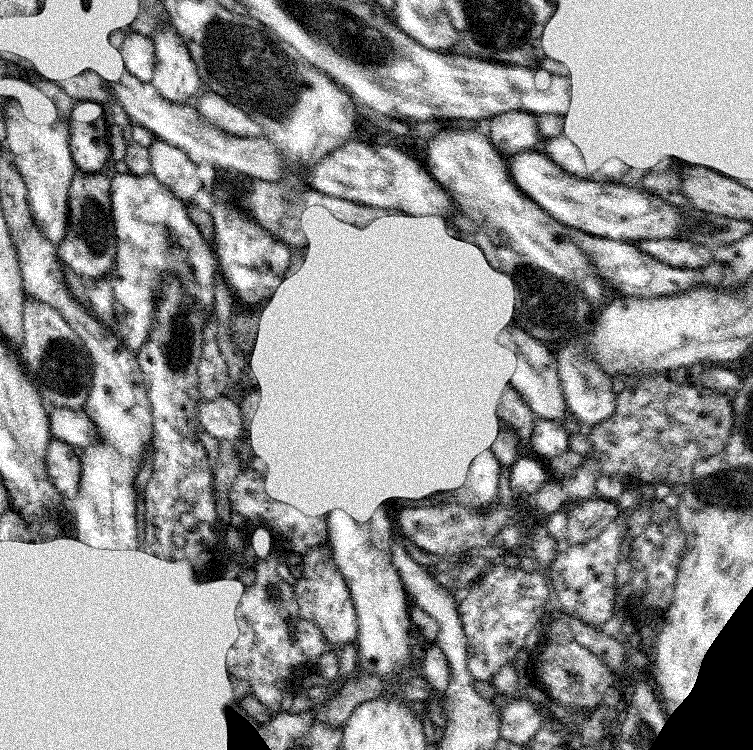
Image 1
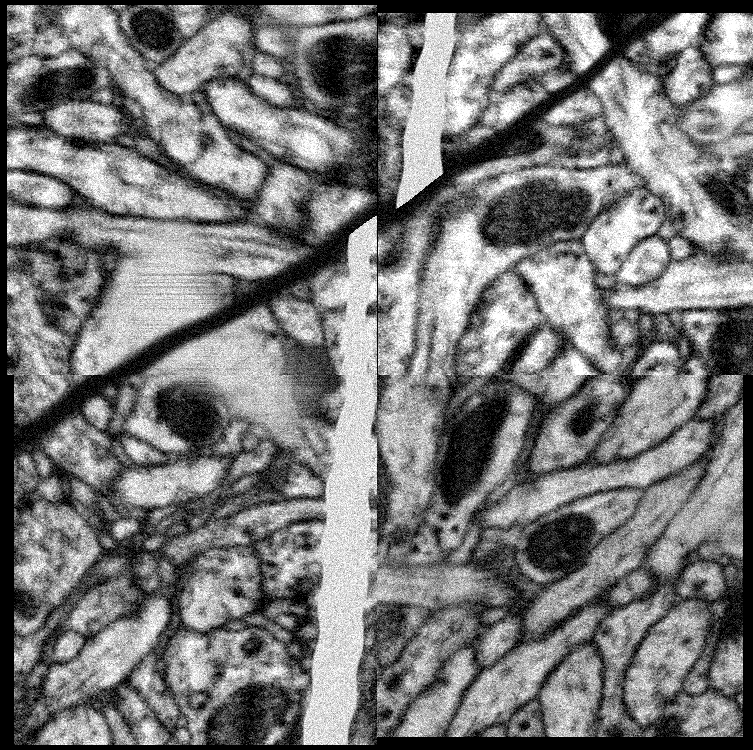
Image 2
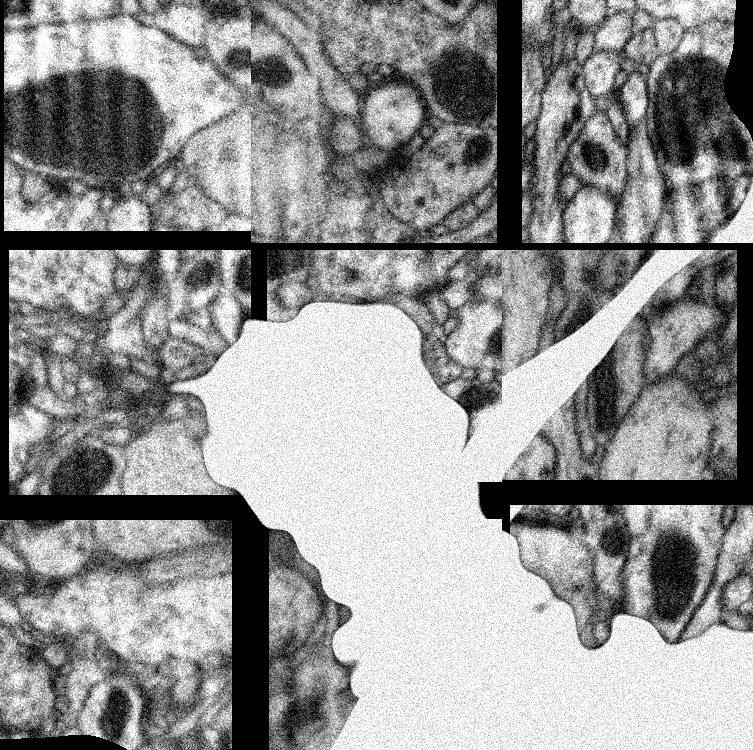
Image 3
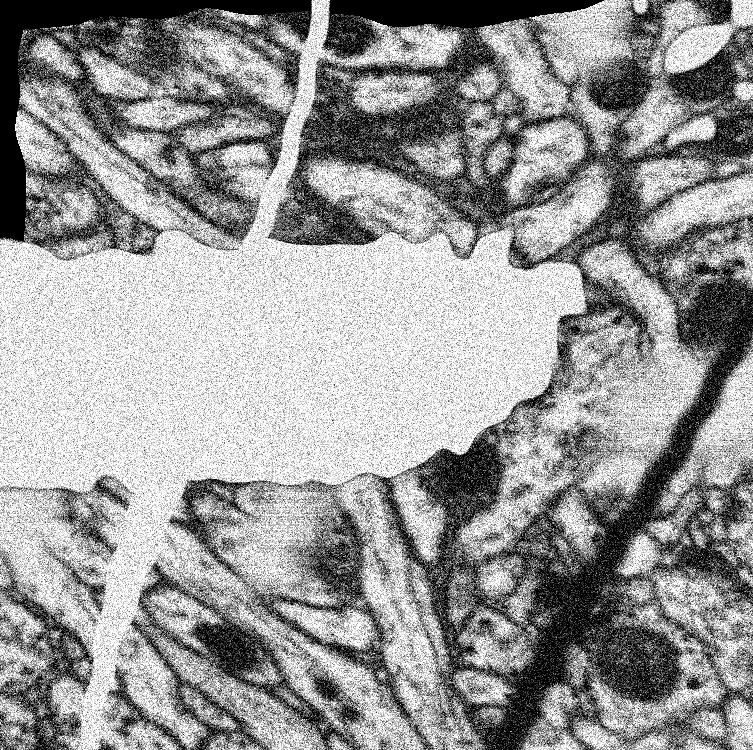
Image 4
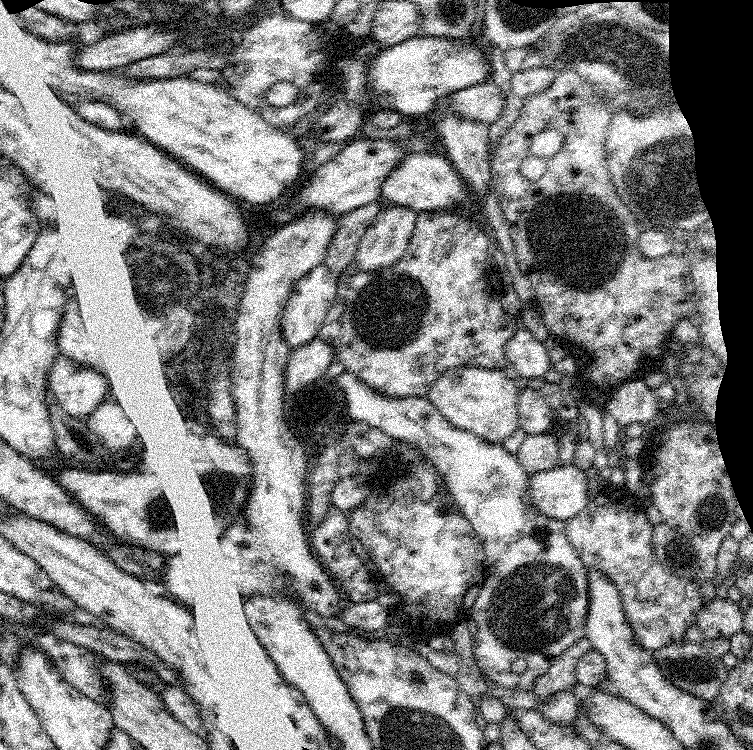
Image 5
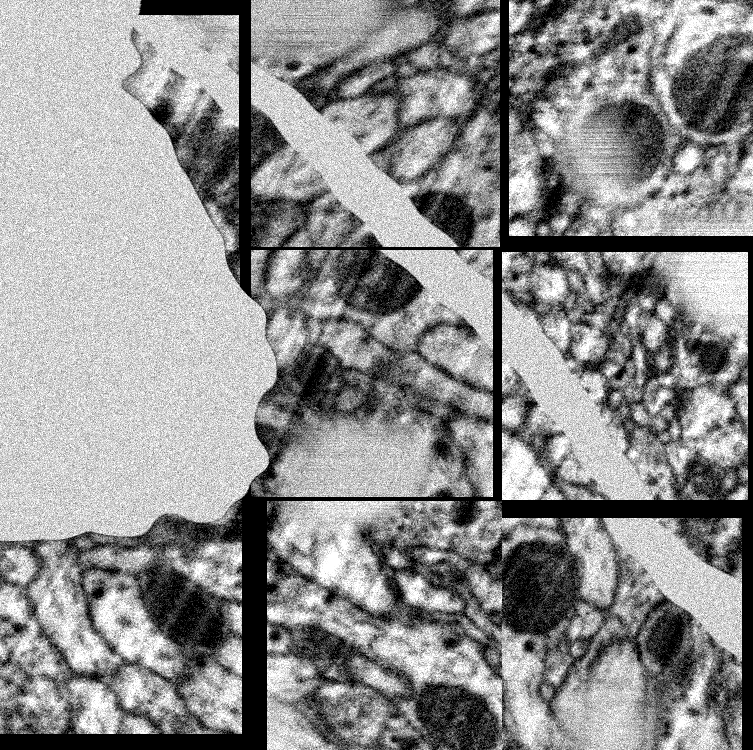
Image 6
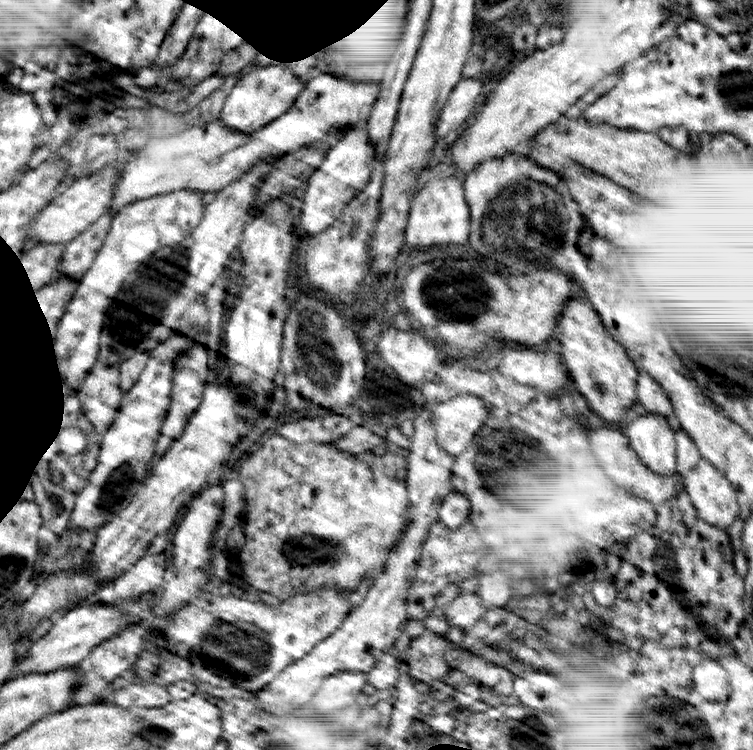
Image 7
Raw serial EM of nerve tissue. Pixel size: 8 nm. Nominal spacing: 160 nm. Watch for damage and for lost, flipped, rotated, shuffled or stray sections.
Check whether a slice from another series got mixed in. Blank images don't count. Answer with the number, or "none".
3

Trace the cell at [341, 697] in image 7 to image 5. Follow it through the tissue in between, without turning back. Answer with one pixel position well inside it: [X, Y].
[561, 493]

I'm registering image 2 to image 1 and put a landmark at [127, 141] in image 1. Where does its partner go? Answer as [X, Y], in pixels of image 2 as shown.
[619, 342]

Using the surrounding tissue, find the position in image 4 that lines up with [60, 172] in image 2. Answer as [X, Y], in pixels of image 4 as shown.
[725, 222]

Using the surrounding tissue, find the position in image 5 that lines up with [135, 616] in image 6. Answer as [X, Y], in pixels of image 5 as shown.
[104, 671]

